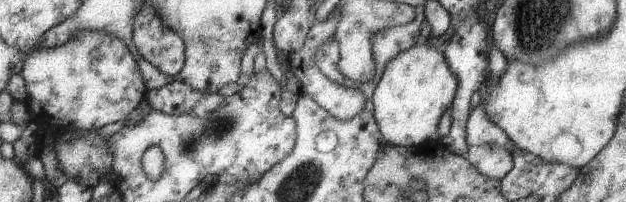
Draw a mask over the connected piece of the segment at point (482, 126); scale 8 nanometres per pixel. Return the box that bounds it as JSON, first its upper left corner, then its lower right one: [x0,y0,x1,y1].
[464,103,524,155]

